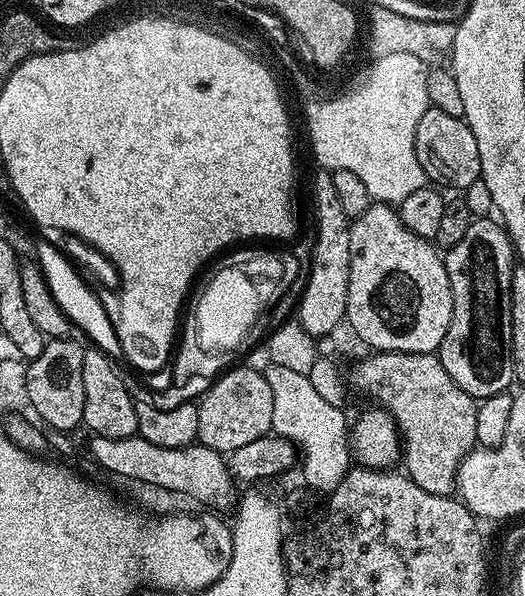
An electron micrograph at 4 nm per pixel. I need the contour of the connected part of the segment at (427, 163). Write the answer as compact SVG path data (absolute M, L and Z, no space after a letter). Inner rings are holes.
M429 106L428 111L422 113L422 121L418 121L416 130L416 156L425 176L441 188L463 189L480 178L480 154L474 133L463 119L450 117L450 113L441 107Z

